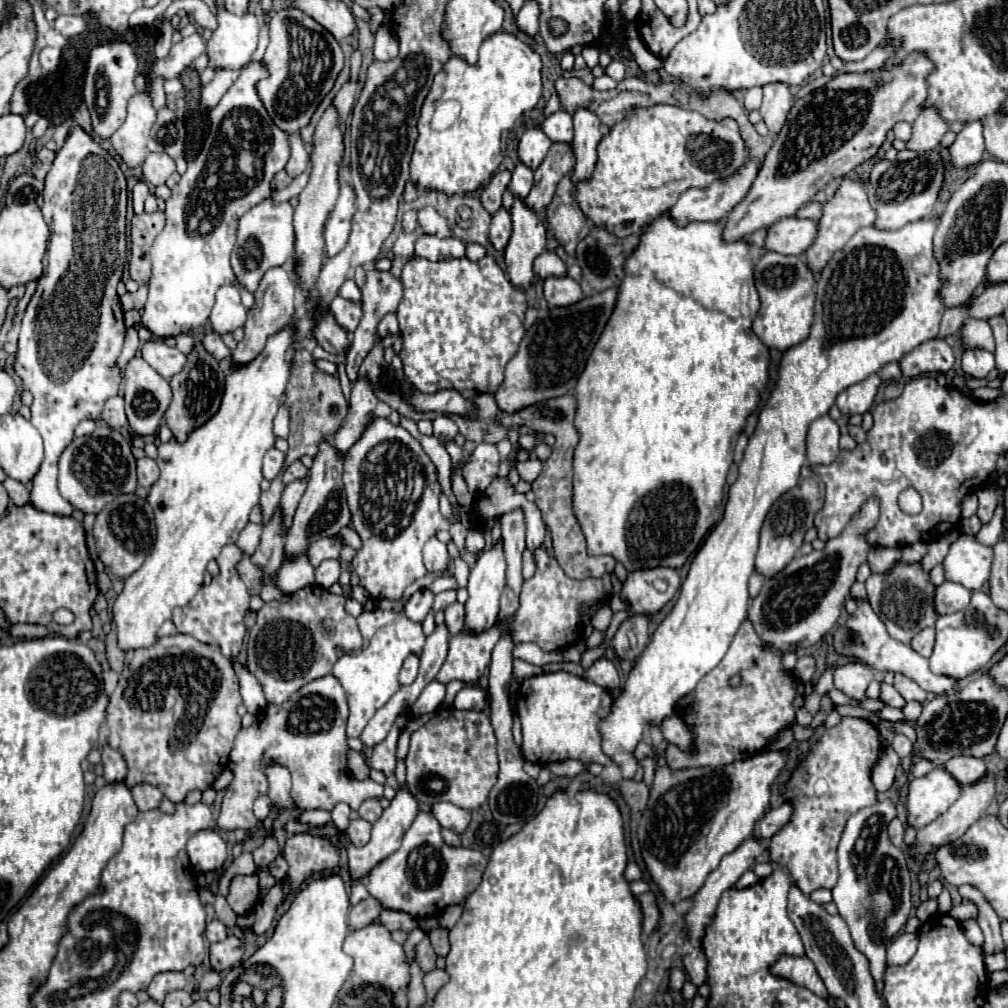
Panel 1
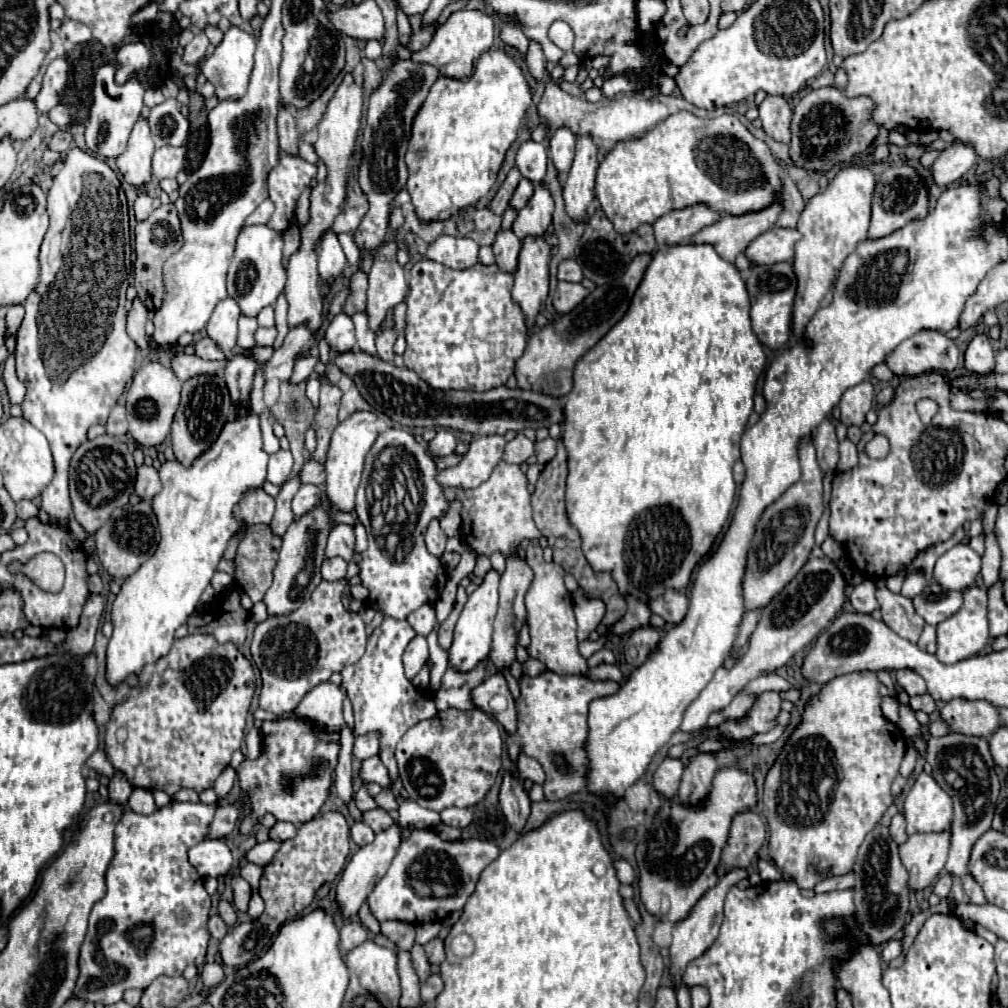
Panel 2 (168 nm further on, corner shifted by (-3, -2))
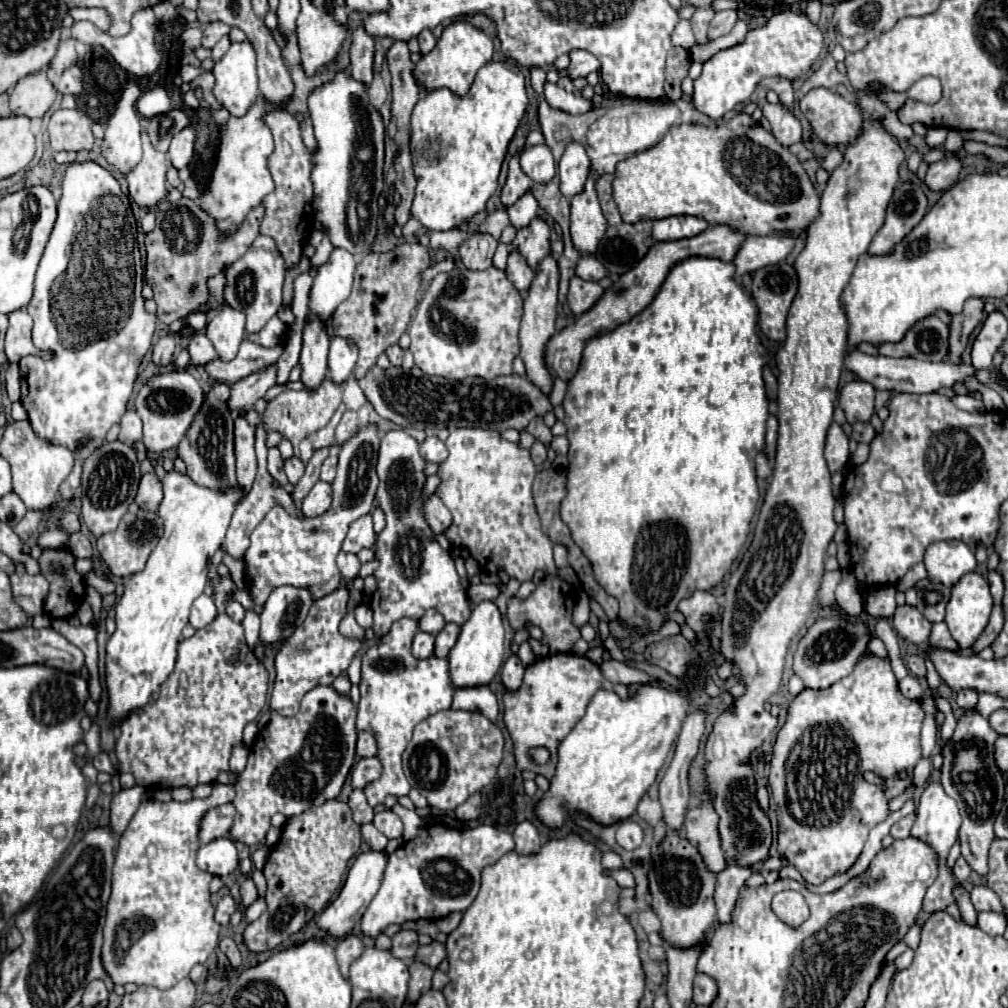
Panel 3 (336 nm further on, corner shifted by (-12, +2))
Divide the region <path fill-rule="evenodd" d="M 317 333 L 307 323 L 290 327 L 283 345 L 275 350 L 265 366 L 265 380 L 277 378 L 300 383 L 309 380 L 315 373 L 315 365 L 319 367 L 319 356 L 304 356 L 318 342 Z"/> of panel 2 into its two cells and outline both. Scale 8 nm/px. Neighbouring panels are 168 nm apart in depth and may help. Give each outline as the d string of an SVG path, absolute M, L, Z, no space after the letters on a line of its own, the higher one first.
M307 323L290 327L283 345L275 350L265 366L265 380L277 378L289 380L295 368L296 360L302 358L318 342L317 333Z
M302 356L302 358L296 360L293 375L291 375L289 382L300 383L301 381L309 380L315 375L315 373L313 373L313 371L315 371L315 365L318 367L320 365L319 356Z

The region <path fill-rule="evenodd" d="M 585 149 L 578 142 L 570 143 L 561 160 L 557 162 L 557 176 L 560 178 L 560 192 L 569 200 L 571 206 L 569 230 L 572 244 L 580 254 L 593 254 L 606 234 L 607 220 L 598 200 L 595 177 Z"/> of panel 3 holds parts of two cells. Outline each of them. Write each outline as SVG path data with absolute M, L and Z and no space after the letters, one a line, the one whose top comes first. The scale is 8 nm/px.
M578 142L570 143L561 160L557 162L560 192L568 200L582 193L588 177L593 175L586 148Z
M595 177L586 180L582 193L569 200L571 216L569 230L572 244L580 254L593 254L606 234L607 220L595 189Z

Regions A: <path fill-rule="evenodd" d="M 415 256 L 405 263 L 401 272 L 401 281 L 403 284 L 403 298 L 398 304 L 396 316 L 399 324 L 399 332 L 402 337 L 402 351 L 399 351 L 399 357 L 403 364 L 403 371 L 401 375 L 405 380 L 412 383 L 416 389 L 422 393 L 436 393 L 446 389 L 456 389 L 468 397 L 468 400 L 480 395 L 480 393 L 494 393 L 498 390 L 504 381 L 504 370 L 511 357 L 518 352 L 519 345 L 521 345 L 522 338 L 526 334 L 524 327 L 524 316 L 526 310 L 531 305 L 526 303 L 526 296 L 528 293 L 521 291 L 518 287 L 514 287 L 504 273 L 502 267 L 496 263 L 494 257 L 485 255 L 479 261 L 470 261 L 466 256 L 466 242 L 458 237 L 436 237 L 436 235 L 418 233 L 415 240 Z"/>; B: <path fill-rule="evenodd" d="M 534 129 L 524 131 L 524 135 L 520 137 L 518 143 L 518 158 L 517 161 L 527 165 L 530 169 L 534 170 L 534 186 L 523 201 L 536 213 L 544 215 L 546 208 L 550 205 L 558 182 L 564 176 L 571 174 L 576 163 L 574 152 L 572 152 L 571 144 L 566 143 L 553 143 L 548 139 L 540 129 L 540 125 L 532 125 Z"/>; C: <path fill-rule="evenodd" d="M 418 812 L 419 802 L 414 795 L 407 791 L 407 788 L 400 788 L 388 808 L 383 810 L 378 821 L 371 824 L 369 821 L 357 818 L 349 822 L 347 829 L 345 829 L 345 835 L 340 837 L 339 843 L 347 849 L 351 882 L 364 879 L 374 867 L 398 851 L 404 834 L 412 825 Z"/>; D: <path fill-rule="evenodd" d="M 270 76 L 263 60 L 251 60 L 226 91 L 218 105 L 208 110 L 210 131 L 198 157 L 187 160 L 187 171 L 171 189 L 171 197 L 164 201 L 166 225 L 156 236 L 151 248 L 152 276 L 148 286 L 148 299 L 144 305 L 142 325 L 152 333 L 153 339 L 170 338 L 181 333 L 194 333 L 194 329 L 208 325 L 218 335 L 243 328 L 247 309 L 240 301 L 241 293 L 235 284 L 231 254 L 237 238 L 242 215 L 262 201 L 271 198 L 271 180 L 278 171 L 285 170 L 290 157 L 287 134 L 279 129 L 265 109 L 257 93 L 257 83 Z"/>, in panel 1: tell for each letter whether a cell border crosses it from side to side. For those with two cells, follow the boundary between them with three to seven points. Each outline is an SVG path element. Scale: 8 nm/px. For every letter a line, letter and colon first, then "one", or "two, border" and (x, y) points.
A: two, border (414, 256), (422, 256), (431, 261), (464, 257)
B: two, border (553, 143), (544, 157), (535, 170)
C: two, border (373, 824), (370, 829), (369, 839), (361, 846), (352, 844), (345, 835)
D: two, border (234, 284), (224, 284), (215, 293), (208, 324)

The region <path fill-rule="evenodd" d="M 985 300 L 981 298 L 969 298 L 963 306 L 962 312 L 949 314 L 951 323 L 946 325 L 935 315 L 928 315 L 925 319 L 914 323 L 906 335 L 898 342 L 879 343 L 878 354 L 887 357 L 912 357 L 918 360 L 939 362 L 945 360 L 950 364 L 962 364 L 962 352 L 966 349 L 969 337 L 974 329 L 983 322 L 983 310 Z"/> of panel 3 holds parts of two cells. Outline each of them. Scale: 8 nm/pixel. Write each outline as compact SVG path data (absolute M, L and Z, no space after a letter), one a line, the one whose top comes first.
M969 298L963 306L962 312L949 314L949 350L945 361L950 364L962 364L962 352L966 349L969 337L974 329L983 322L985 300Z
M928 315L914 323L900 341L879 343L877 350L878 354L887 357L943 361L949 350L949 325L935 315Z

